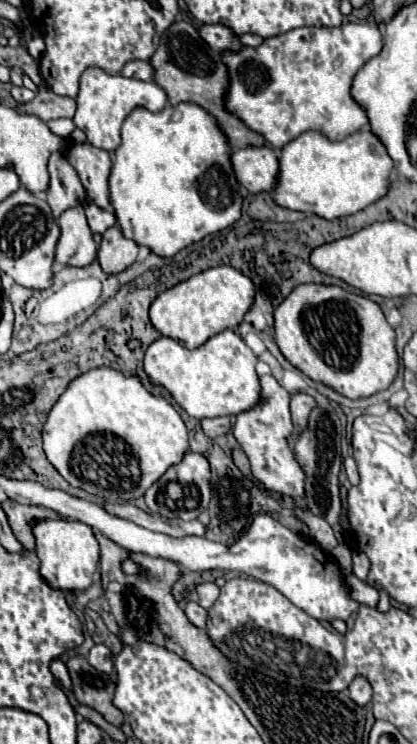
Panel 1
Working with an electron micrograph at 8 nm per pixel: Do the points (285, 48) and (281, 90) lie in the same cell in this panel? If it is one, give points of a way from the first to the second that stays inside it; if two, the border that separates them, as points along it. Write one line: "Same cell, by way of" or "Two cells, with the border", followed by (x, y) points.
Same cell, by way of (279, 72)

